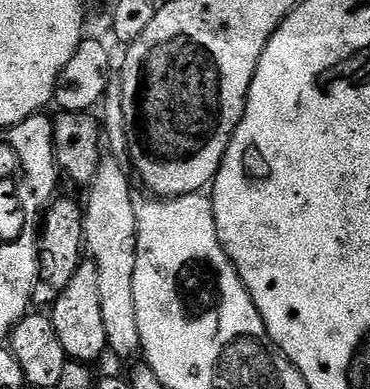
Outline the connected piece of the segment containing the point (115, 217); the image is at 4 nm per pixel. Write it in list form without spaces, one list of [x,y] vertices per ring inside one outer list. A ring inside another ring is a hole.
[[[101,159],[88,192],[88,204],[84,214],[84,247],[87,255],[98,266],[98,290],[102,297],[102,322],[106,322],[106,338],[111,355],[128,360],[140,352],[138,314],[134,314],[134,262],[138,262],[136,245],[136,215],[134,214],[134,191],[128,181],[129,169],[116,160]]]

